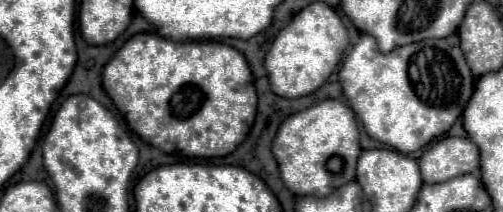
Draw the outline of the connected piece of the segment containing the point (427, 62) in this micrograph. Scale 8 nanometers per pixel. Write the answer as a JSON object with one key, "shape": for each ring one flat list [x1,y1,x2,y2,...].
{"shape":[[362,35,360,41,350,49,346,55,340,71,338,71,344,95,362,121,366,133,386,143,388,147,400,151,400,153,414,153,428,145,432,139,446,133,452,123,462,115,464,105,468,103,472,91,474,91,474,77,468,69,468,63,464,59,464,53,460,49,458,35,444,37,444,39,428,39,418,41,412,45,404,45,400,49,394,49,392,53,380,53,372,35]]}

